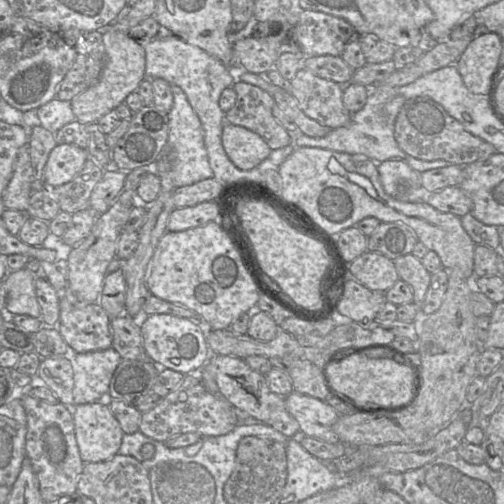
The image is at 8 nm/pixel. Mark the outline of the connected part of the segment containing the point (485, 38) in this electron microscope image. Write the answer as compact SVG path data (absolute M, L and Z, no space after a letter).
M495 32L473 37L455 65L467 89L474 94L488 90L489 77L498 65L502 38Z

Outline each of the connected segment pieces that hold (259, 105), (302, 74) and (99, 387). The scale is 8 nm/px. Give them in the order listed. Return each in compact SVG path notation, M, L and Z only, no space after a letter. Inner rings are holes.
M244 81L231 86L237 94L234 106L225 114L225 122L245 127L260 135L271 150L294 143L291 135L272 113L275 100L267 91Z
M302 67L291 80L291 94L307 117L335 129L346 125L351 117L343 104L343 86Z
M68 346L67 354L63 357L70 359L74 372L74 399L72 407L105 400L112 376L122 360L119 353L113 347L102 351L77 353Z

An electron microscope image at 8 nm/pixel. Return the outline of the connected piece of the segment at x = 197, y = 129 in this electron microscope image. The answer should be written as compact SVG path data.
M170 84L173 105L168 112L168 138L164 154L171 160L171 182L174 188L192 185L204 179L213 178L204 144L204 131L199 117L191 107L186 94L177 85Z

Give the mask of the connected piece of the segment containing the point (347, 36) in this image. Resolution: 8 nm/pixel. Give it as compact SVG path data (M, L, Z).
M303 10L296 25L291 28L291 38L298 44L304 57L341 56L346 44L355 37L354 27L345 19L312 10Z

